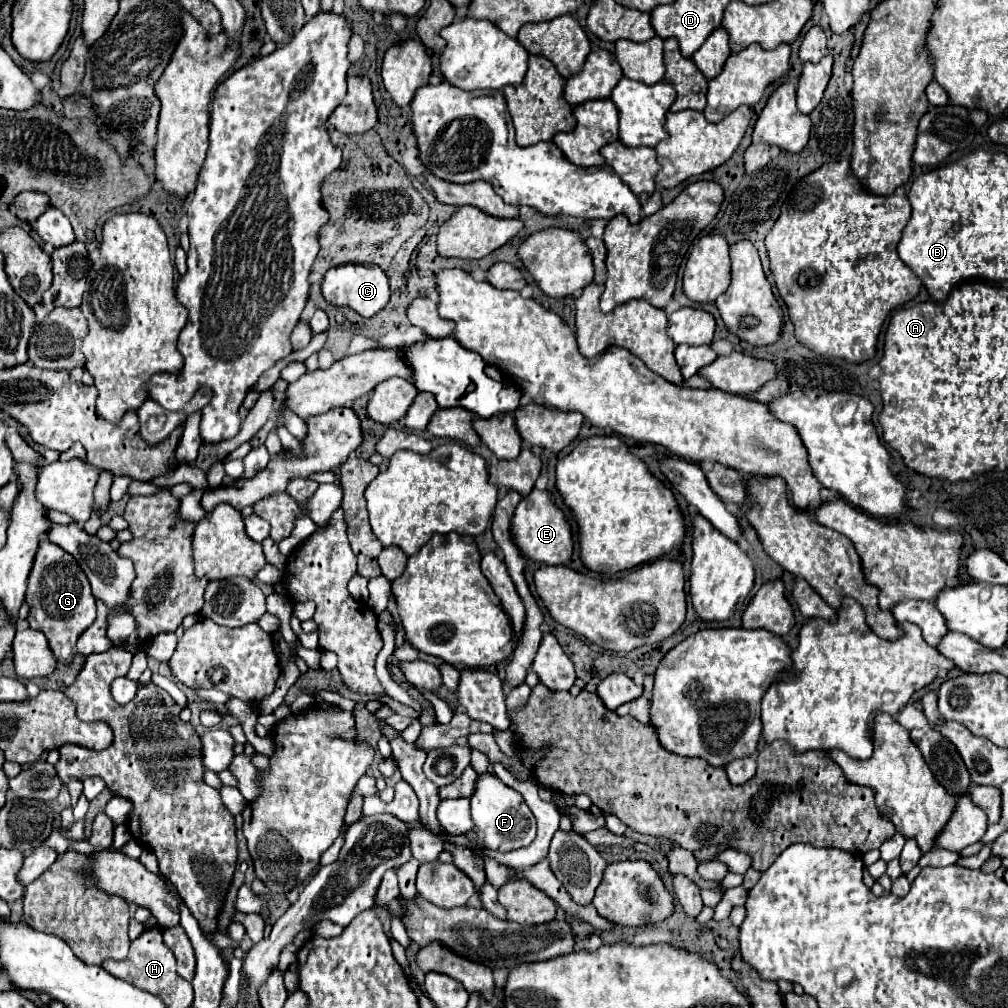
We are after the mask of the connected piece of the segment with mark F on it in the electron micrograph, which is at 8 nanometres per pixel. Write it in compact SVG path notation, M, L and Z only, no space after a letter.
M488 772L480 774L478 784L476 784L476 792L472 794L470 800L472 800L472 820L476 824L476 830L484 834L486 848L510 852L510 850L518 850L518 848L532 844L532 840L536 838L534 814L526 806L524 798L516 790L504 786L500 782L500 778L496 778Z

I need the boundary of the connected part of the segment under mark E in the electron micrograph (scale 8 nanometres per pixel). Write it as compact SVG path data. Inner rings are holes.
M536 488L526 498L520 500L512 516L512 540L516 542L522 556L540 564L564 564L570 560L574 550L572 532L562 510L550 500L548 490L536 490Z

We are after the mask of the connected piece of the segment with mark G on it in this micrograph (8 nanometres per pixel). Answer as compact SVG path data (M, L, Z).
M44 540L34 558L34 568L28 578L26 602L30 604L28 624L32 630L40 630L56 654L58 662L70 664L76 652L76 640L80 632L96 620L96 598L90 592L90 582L86 574L76 564L74 556L64 552L60 546Z

